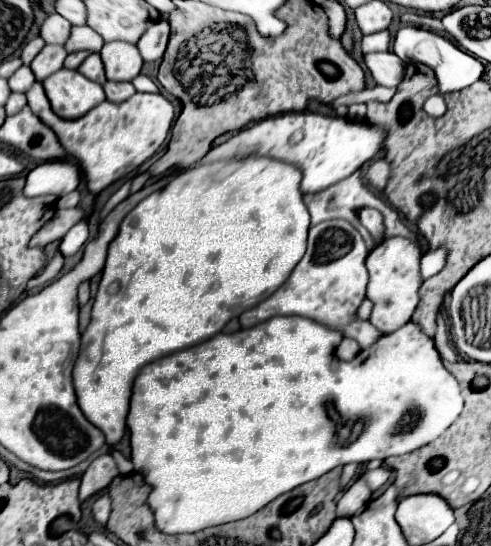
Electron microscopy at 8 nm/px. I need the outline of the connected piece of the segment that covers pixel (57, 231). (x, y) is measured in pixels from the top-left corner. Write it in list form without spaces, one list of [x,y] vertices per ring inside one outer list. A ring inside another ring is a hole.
[[[70,208],[70,210],[56,210],[54,218],[46,222],[30,240],[30,246],[46,246],[50,242],[62,240],[62,236],[68,230],[84,218],[84,212],[80,208]]]

